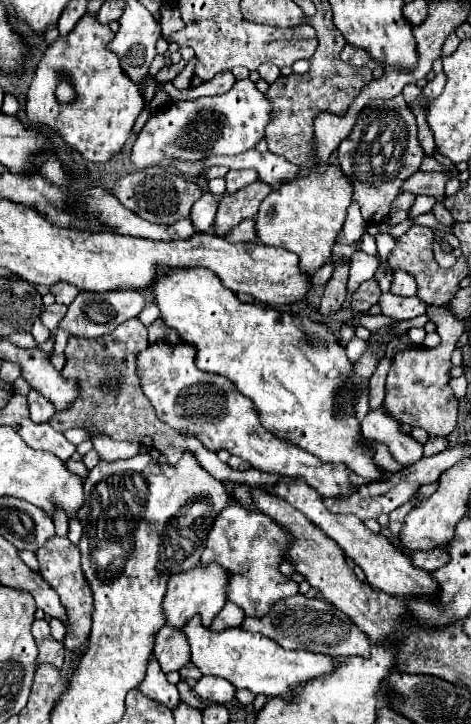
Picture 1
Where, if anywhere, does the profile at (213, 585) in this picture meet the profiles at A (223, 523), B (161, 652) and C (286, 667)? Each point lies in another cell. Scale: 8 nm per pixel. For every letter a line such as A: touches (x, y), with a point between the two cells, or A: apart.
A: touches (223, 568)
B: touches (173, 627)
C: touches (200, 621)

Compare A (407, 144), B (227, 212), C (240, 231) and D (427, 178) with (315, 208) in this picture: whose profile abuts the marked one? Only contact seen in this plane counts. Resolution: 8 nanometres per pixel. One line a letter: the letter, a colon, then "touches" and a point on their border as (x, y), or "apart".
A: touches (346, 177)
B: touches (260, 203)
C: touches (255, 230)
D: apart

